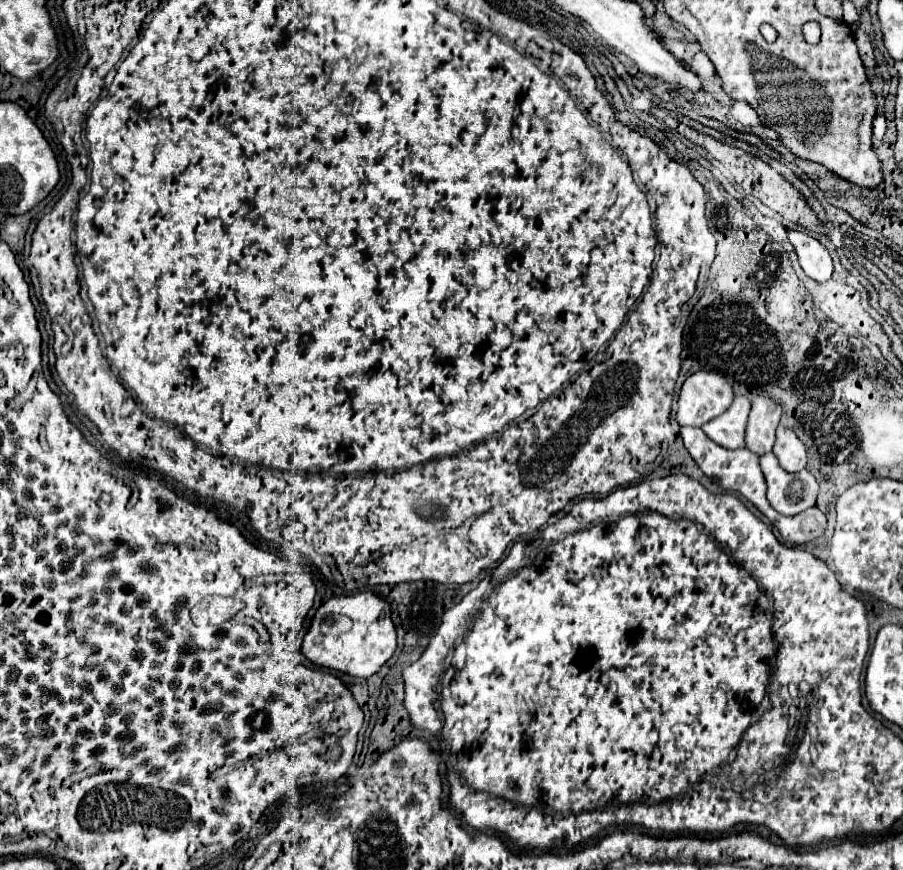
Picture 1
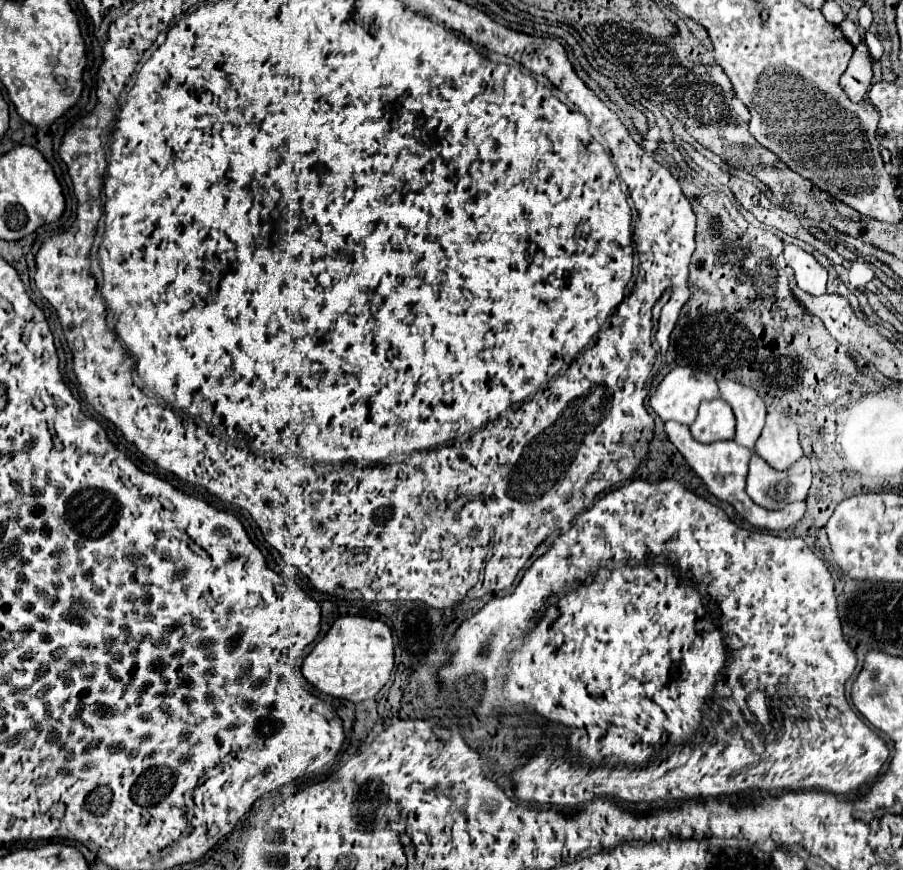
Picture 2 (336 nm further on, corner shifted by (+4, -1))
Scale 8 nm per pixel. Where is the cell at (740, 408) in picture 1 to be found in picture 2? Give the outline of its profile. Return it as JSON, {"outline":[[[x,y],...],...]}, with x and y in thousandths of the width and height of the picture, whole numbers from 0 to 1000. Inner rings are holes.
{"outline":[[[800,459],[780,461],[773,470],[771,484],[764,489],[766,502],[775,509],[813,505],[813,475]]]}

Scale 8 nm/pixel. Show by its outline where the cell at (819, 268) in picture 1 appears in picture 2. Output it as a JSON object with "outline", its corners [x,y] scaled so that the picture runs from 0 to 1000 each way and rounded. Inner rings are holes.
{"outline":[[[870,282],[868,284],[868,298],[879,309],[882,325],[888,334],[897,339],[913,339],[915,337],[915,309],[888,284],[884,282]]]}

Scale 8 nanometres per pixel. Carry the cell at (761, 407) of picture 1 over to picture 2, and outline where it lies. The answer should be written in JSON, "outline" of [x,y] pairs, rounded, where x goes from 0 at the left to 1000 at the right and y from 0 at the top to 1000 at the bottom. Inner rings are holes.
{"outline":[[[800,436],[795,438],[795,445],[797,445],[797,459],[806,461],[815,479],[813,507],[833,516],[846,491],[846,479],[848,479],[846,461],[835,447],[819,443],[815,438]]]}

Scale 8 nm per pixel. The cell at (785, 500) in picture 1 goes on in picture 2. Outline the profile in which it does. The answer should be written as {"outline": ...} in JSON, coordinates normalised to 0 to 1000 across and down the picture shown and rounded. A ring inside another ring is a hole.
{"outline":[[[833,523],[826,548],[826,567],[846,585],[866,585],[877,576],[890,576],[899,544],[895,525],[884,528],[875,539],[859,541],[839,523]]]}

